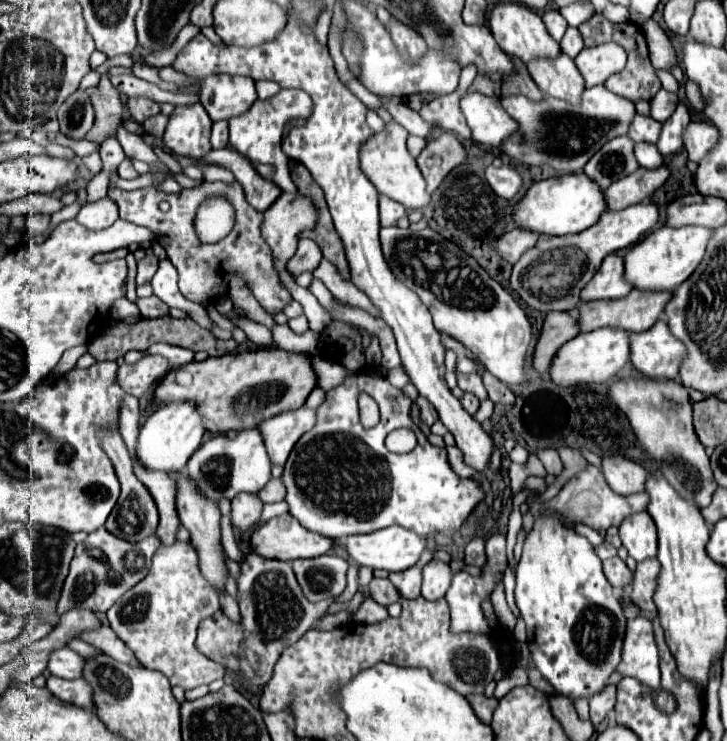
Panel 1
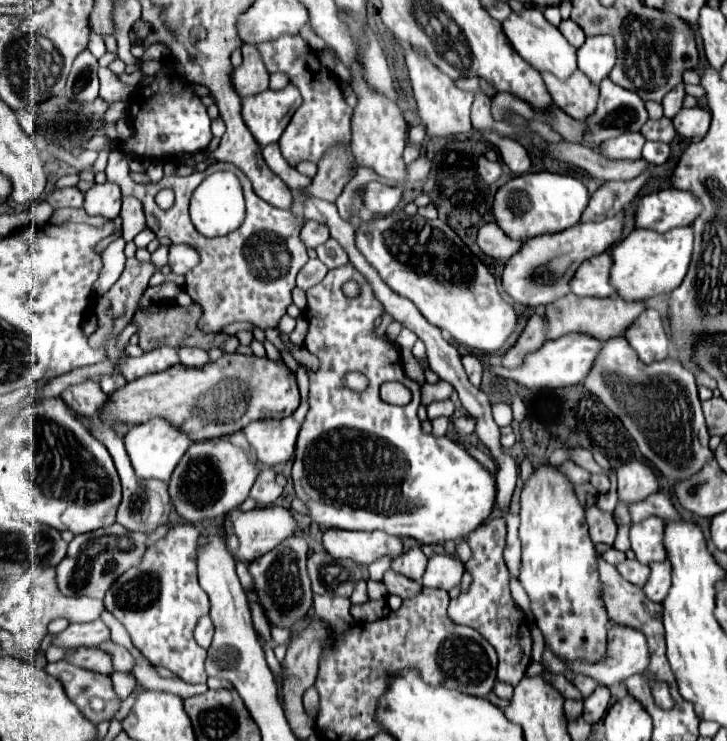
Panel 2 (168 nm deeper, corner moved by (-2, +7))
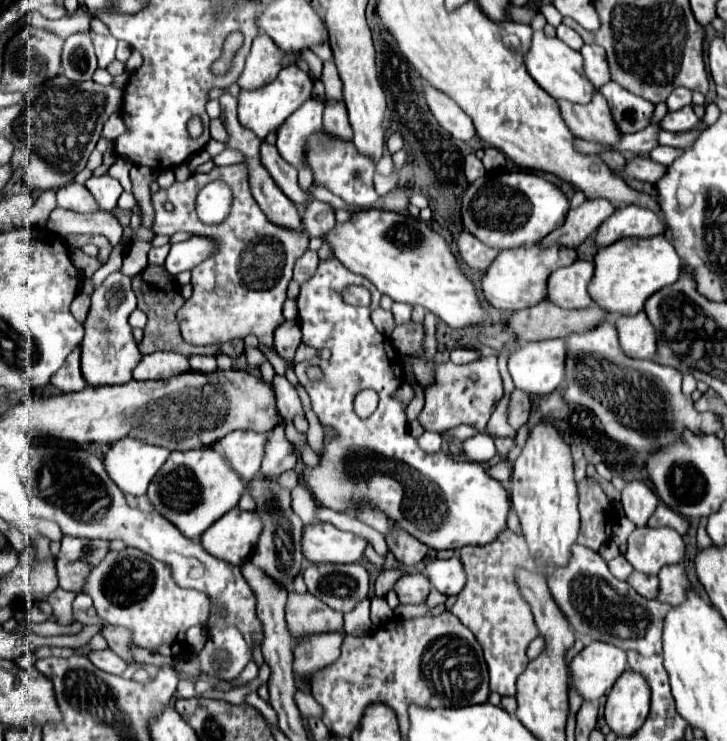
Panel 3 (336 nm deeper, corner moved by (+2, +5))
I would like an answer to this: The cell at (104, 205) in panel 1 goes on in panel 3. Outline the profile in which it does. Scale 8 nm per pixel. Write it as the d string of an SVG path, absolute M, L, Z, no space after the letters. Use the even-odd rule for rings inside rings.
M109 174L103 176L91 176L85 186L89 188L89 192L95 196L97 204L101 206L101 210L113 210L117 206L117 200L123 192L123 186L119 184L119 180L111 178Z

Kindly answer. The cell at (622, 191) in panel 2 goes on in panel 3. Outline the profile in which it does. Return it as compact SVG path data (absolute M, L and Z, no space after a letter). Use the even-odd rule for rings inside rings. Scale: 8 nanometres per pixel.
M597 198L597 200L587 200L579 208L569 210L565 224L557 230L553 230L549 236L543 238L539 246L579 246L589 234L593 234L601 222L605 222L615 208L611 202Z

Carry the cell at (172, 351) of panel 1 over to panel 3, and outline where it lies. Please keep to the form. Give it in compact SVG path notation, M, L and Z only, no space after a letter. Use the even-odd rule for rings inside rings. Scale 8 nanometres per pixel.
M191 356L189 362L191 362L191 368L197 370L197 372L207 372L207 374L211 374L213 370L217 370L215 356Z

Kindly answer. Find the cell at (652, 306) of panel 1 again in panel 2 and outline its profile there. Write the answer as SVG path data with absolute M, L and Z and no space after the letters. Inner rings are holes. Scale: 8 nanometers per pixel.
M563 296L561 300L553 302L547 306L547 324L549 324L549 332L547 338L559 338L567 332L587 332L595 338L599 338L601 342L625 334L625 330L629 328L629 322L633 320L633 316L639 316L645 310L645 302L643 300L623 300L621 296L609 296L609 298L581 298L581 296Z

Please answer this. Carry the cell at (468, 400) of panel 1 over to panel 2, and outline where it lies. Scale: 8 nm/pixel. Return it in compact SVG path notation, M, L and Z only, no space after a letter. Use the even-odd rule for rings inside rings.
M469 354L463 356L461 362L463 362L463 366L465 366L465 372L467 372L469 382L479 388L479 386L481 386L481 376L483 376L483 366L481 366L481 362L479 362L475 356L469 356Z

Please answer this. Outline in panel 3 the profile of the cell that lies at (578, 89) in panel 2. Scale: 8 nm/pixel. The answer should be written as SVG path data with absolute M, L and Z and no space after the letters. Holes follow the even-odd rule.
M597 92L593 96L593 100L585 106L571 104L567 100L559 100L559 106L561 106L561 114L563 114L569 130L577 138L613 146L613 142L617 142L617 138L623 136L617 130L617 126L613 126L613 116L611 116L609 104L601 92Z

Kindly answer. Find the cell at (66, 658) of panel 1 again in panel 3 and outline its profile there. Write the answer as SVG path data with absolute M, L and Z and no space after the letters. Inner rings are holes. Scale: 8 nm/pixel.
M105 648L105 650L95 650L95 652L89 654L89 658L91 658L91 662L93 662L99 670L109 672L109 674L117 674L117 676L121 676L121 674L125 672L125 668L129 666L123 658L119 658L119 656L117 656L113 650L109 650L109 648Z

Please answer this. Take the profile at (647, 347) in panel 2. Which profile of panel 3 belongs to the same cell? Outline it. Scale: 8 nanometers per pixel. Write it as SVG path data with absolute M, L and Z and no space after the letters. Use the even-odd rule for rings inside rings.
M645 312L635 316L619 316L615 326L619 332L619 346L625 354L629 354L629 358L649 360L655 356L657 336Z

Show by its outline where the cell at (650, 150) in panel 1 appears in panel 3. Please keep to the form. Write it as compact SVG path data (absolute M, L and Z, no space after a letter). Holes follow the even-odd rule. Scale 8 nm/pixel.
M657 146L651 150L651 158L657 160L659 164L673 164L681 156L681 148L671 148L671 146Z

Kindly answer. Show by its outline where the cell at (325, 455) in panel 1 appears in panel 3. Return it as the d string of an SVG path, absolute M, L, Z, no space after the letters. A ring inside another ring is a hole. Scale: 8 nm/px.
M335 258L321 260L315 276L301 284L297 306L303 344L329 350L329 358L311 358L295 364L295 374L311 398L313 412L325 424L325 454L317 468L305 468L305 484L319 504L337 512L353 514L353 508L361 502L381 508L433 550L489 544L507 528L509 494L481 464L453 460L445 452L429 456L409 434L405 404L395 398L403 378L403 360L369 318L371 310L379 306L379 298L379 290L365 276L349 272ZM349 286L367 288L371 292L371 308L343 302L343 288ZM311 366L323 372L321 380L307 376ZM365 388L379 394L379 408L367 420L361 420L353 412L353 400Z

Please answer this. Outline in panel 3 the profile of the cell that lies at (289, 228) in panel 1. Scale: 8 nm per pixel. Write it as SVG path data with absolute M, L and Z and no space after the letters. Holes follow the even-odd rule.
M325 100L325 112L323 112L323 130L329 134L335 134L343 140L353 138L353 130L349 126L347 110L343 100Z

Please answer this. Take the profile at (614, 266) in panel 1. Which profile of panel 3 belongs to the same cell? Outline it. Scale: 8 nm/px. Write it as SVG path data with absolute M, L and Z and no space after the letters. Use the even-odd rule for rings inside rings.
M577 260L561 270L555 270L547 282L549 302L571 310L591 306L593 300L587 294L587 284L593 276L593 270L593 262L585 260Z

